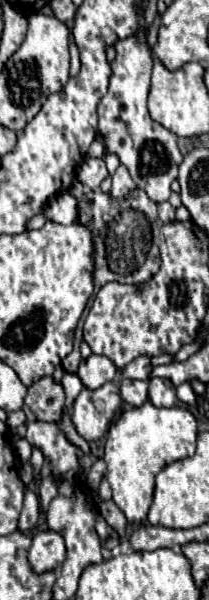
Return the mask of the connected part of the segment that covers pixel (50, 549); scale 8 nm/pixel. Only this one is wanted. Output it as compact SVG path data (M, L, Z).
M37 532L33 536L33 544L29 548L29 564L35 574L43 574L55 570L65 560L65 540L57 536L57 532Z

